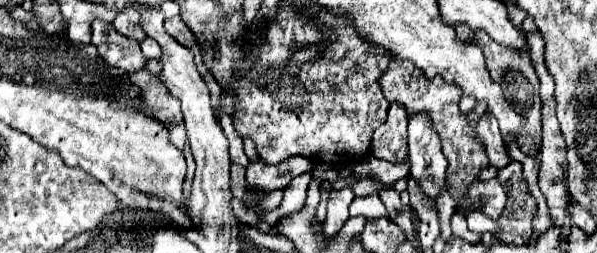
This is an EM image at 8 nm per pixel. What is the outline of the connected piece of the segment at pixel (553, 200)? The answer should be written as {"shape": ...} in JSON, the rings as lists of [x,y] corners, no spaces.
{"shape":[[[530,31],[526,33],[526,41],[528,41],[528,49],[530,49],[530,57],[532,57],[532,65],[536,69],[538,81],[540,81],[540,99],[542,99],[542,147],[540,147],[540,177],[538,177],[538,187],[546,197],[548,203],[548,211],[550,211],[550,219],[556,227],[562,229],[562,235],[568,235],[568,229],[572,227],[570,221],[570,213],[568,213],[568,189],[566,189],[566,145],[560,133],[560,125],[556,119],[556,101],[554,101],[554,81],[544,65],[544,37],[540,31]]]}

